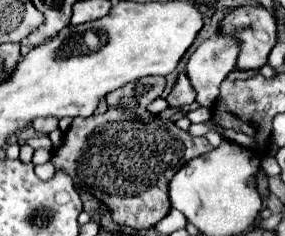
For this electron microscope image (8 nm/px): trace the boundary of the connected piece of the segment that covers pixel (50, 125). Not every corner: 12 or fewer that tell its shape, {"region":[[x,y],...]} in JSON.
{"region":[[35,118],[33,128],[49,134],[57,128],[57,118]]}

